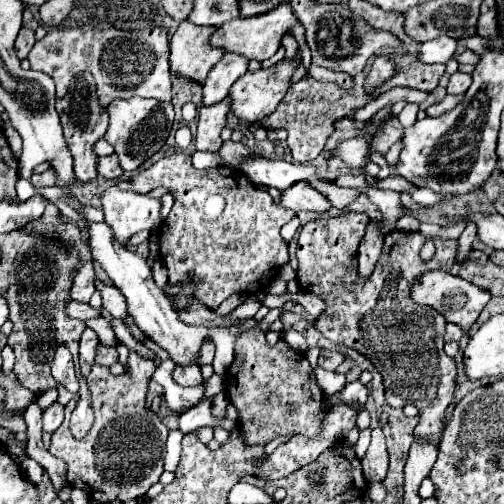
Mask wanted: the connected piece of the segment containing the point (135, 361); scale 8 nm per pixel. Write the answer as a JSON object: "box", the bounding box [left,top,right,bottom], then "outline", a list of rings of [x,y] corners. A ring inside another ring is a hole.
{"box":[50,351,168,503],"outline":[[[130,351],[124,375],[88,375],[86,383],[92,395],[94,425],[88,435],[74,439],[70,433],[70,417],[75,401],[64,409],[64,421],[52,435],[50,453],[68,465],[68,481],[88,493],[90,501],[112,503],[140,499],[160,479],[164,471],[164,443],[168,437],[166,425],[144,405],[148,381],[156,365],[152,359]]]}

